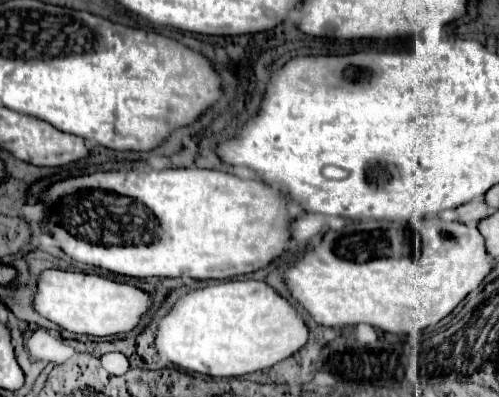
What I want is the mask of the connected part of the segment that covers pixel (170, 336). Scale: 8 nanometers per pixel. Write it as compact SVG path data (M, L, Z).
M222 281L184 295L162 319L156 349L184 371L212 377L240 377L264 371L298 353L310 339L304 317L264 281Z

